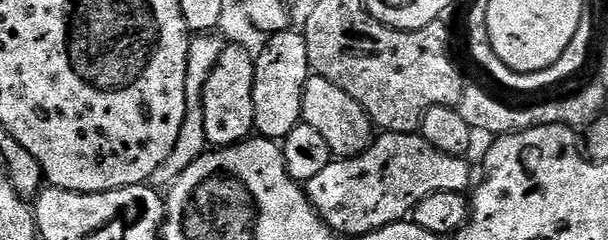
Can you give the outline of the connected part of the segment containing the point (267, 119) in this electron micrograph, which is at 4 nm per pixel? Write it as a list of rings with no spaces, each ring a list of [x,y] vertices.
[[[289,28],[281,34],[271,35],[268,42],[255,55],[254,72],[254,120],[255,133],[262,138],[283,140],[302,121],[302,96],[310,77],[306,56],[306,40],[299,29]]]

